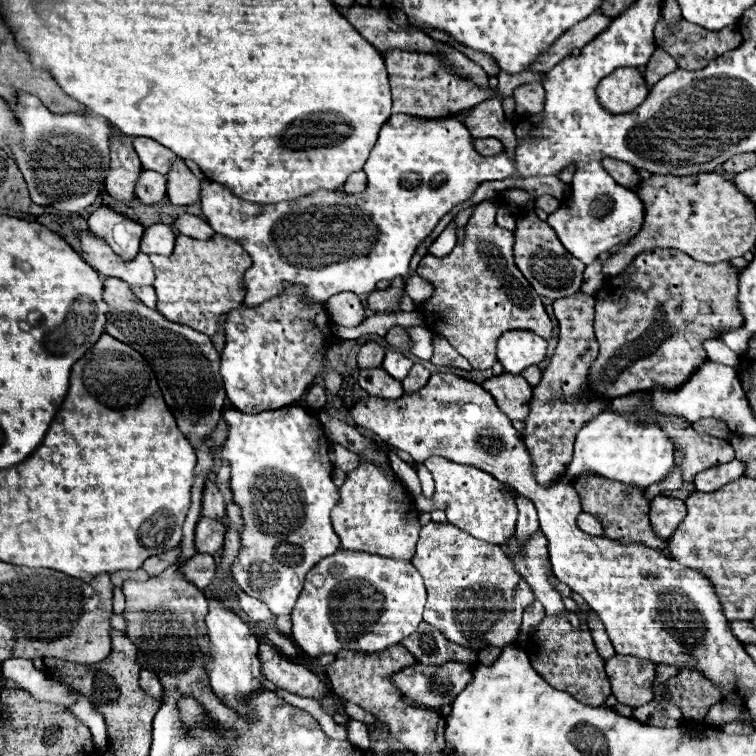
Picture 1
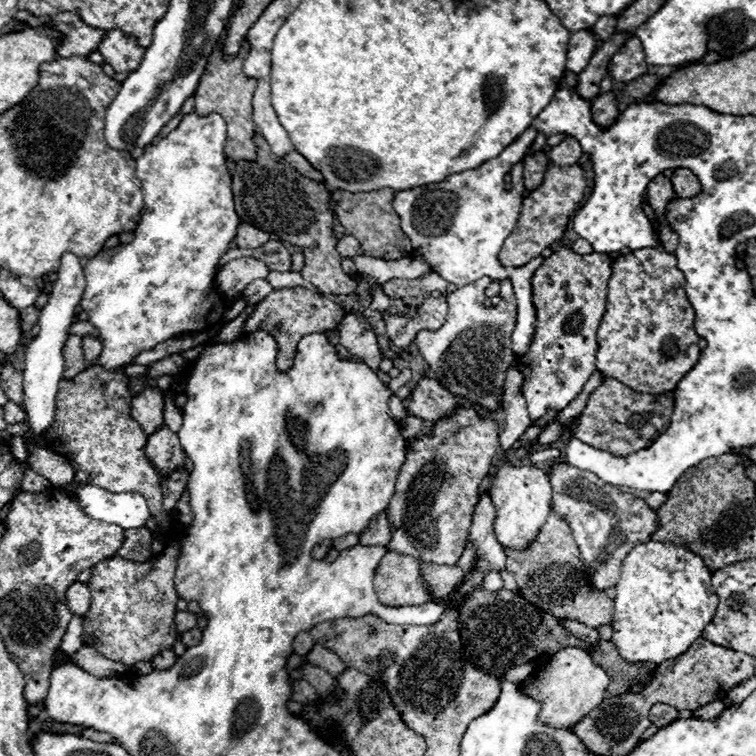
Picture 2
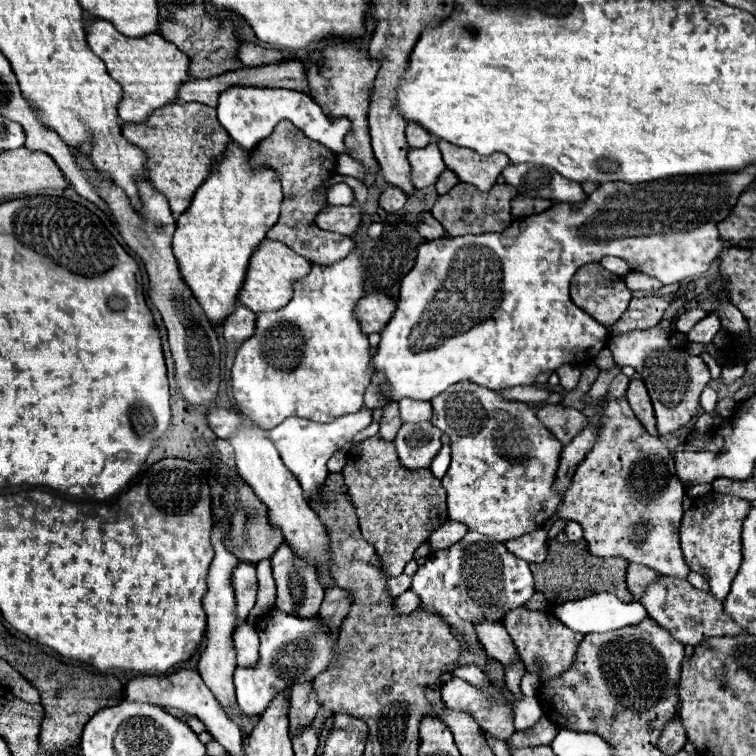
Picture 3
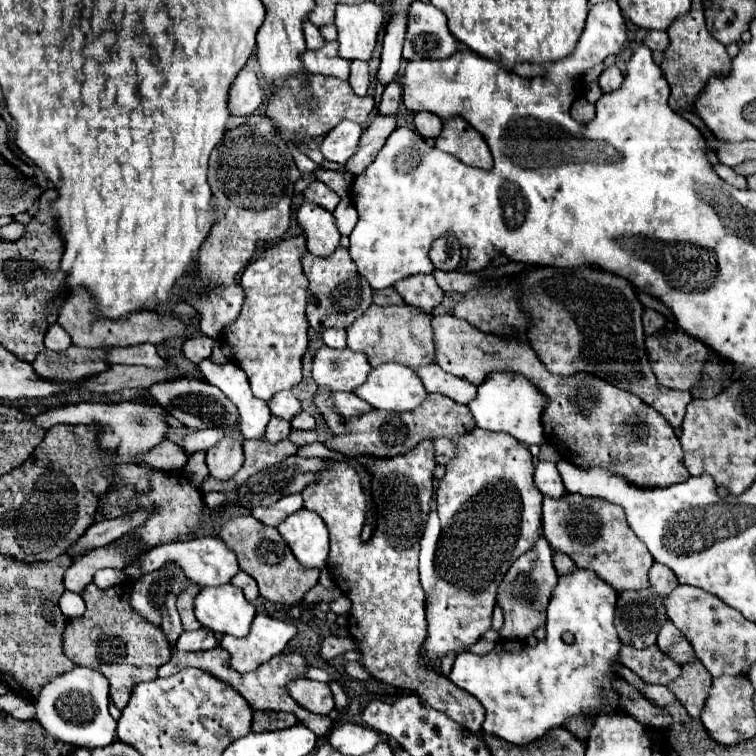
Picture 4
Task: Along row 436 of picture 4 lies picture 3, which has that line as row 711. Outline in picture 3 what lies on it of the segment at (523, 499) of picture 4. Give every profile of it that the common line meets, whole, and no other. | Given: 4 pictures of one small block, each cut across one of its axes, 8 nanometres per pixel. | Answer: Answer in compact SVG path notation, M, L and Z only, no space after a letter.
M452 676L442 686L442 700L450 710L460 710L480 724L482 730L494 738L506 740L516 730L514 714L504 698L492 698L484 690L464 682L462 678Z

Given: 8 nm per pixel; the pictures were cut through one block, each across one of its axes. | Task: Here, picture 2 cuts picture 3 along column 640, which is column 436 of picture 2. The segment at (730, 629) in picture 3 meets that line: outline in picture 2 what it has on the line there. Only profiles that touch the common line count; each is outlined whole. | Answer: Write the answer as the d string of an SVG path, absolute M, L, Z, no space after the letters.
M388 552L376 568L374 588L384 606L420 606L440 602L422 580L420 562L412 556Z

